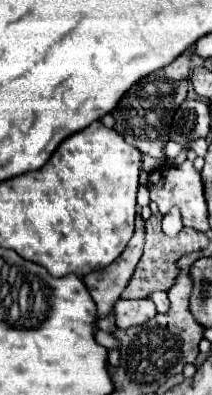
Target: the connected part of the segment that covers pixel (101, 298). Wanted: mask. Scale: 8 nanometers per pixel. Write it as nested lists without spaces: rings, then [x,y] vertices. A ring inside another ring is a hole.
[[[140,215],[136,217],[136,231],[130,239],[130,243],[126,245],[126,249],[122,251],[122,255],[110,263],[108,267],[88,273],[82,281],[88,287],[88,293],[92,295],[96,309],[98,309],[98,319],[106,317],[114,303],[120,299],[122,289],[128,285],[136,263],[142,257],[142,237],[144,237],[144,221],[140,219]]]

